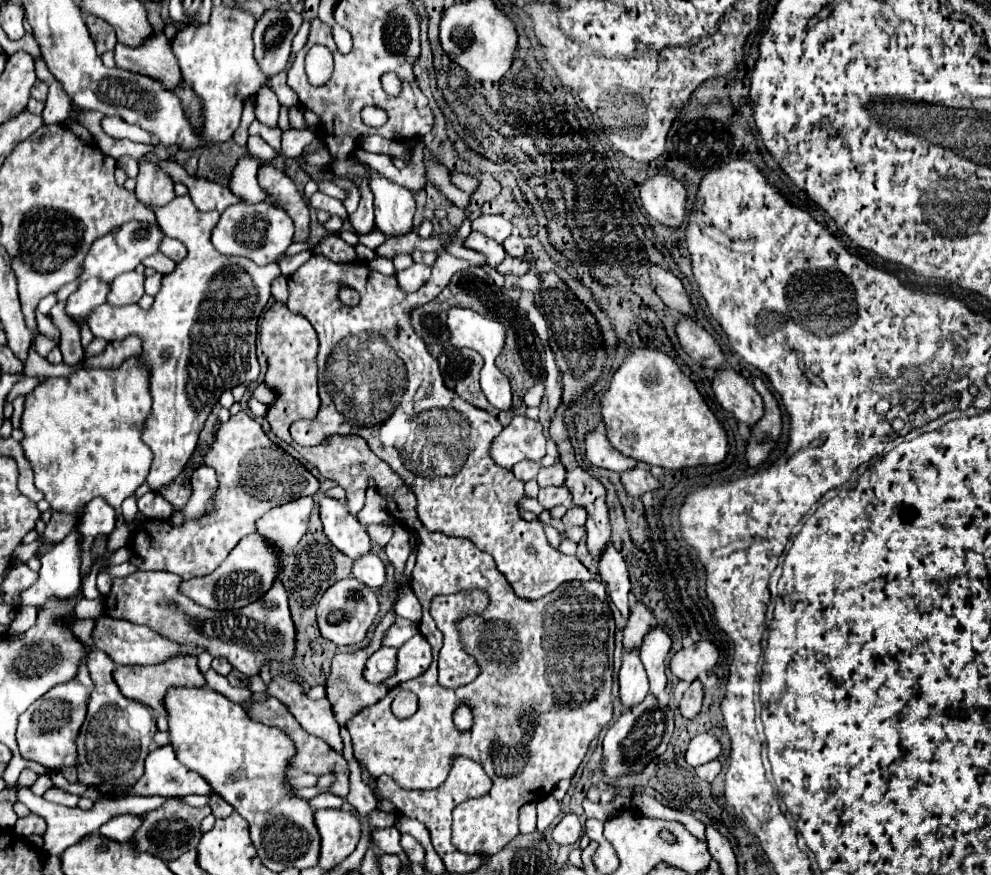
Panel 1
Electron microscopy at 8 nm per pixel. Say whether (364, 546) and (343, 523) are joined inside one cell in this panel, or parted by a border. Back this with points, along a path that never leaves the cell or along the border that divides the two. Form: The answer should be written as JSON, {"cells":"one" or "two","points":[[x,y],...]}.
{"cells":"one","points":[[355,536]]}

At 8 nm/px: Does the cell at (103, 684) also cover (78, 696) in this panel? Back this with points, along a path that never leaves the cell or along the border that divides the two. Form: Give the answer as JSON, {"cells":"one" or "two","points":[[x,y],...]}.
{"cells":"two","points":[[76,767],[77,748],[75,741],[77,733],[79,733],[84,723],[89,697],[94,689],[94,683],[90,678],[86,663]]}

